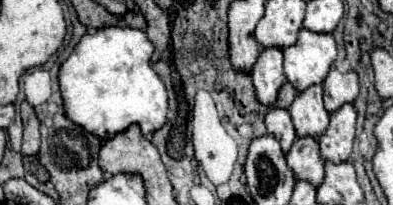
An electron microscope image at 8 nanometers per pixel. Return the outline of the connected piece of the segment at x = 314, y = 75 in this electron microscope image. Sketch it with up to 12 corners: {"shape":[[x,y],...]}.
{"shape":[[299,31],[283,49],[285,77],[303,91],[337,57],[331,33]]}

